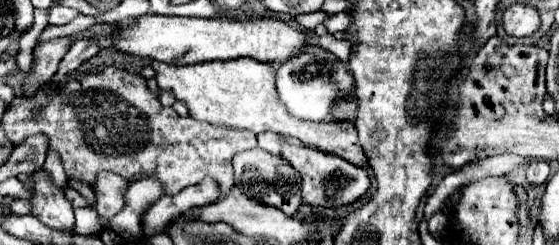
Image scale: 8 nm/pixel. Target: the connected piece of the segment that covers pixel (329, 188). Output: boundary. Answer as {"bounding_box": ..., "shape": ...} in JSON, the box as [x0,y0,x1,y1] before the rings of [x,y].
{"bounding_box":[280,143,370,207],"shape":[[[288,143],[282,145],[280,155],[286,161],[290,161],[290,165],[300,173],[300,177],[302,177],[302,201],[308,205],[340,207],[340,205],[356,201],[370,187],[370,179],[368,179],[366,171],[362,167],[352,165],[350,161],[346,161],[338,155],[322,153],[322,151],[312,149],[312,147],[296,147],[296,145],[288,145]]]}

